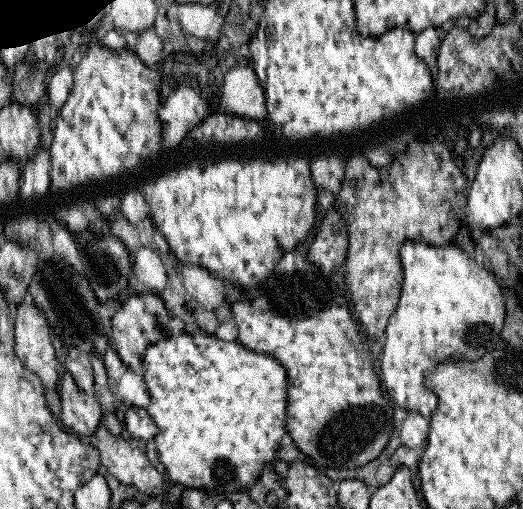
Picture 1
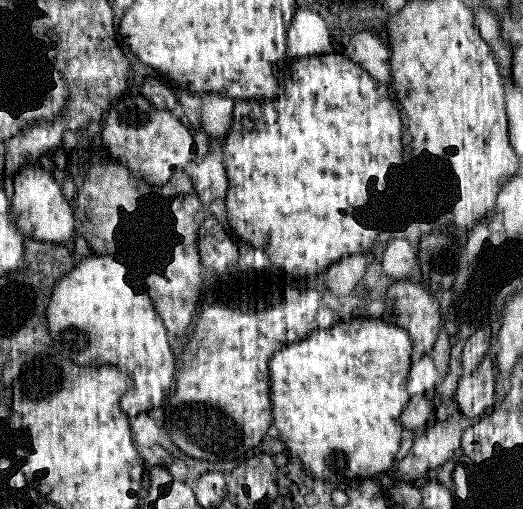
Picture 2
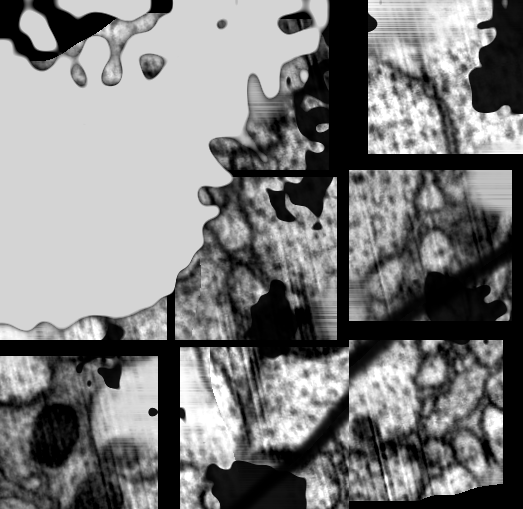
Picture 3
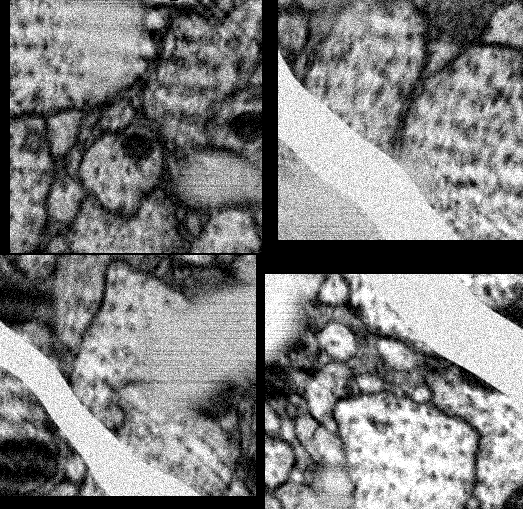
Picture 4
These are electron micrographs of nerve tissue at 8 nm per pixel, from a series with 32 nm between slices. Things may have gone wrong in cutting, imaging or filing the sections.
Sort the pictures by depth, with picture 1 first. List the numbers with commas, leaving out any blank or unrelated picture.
1, 2, 3, 4

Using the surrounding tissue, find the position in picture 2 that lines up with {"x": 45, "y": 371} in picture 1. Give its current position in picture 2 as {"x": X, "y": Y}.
{"x": 509, "y": 353}

